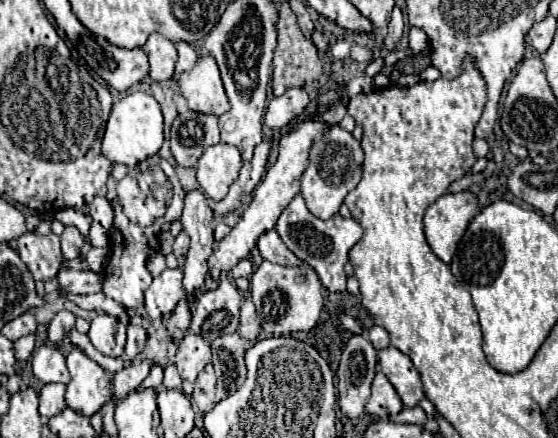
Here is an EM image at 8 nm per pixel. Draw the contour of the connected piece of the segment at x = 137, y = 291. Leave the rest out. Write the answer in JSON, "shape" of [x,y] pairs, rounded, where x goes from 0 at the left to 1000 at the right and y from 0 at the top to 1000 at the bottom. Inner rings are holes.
{"shape":[[[204,404],[194,409],[194,459],[204,473],[204,518],[197,523],[197,582],[194,582],[194,600],[186,614],[186,674],[204,683],[208,692],[222,696],[226,705],[244,705],[258,692],[258,664],[272,646],[272,632],[262,614],[262,596],[269,582],[276,582],[283,573],[283,532],[290,527],[294,500],[323,500],[330,432],[323,422],[315,422],[312,432],[315,432],[315,441],[308,441],[312,468],[301,468],[297,491],[287,500],[276,500],[276,509],[269,518],[251,518],[251,514],[237,509],[222,491],[219,477],[211,477],[211,468],[208,468],[208,409]]]}

